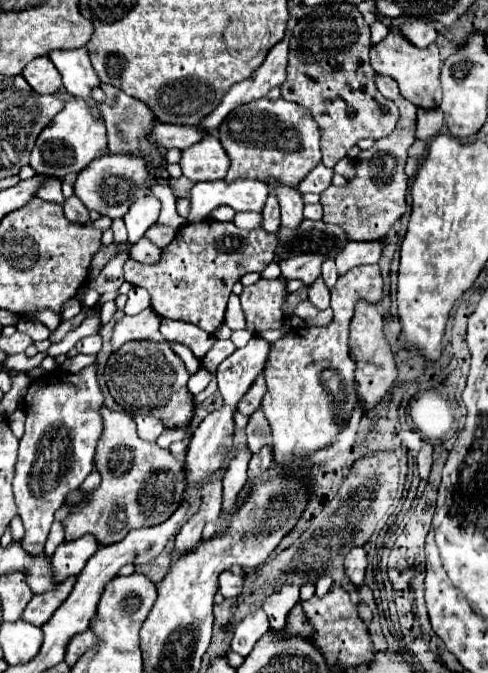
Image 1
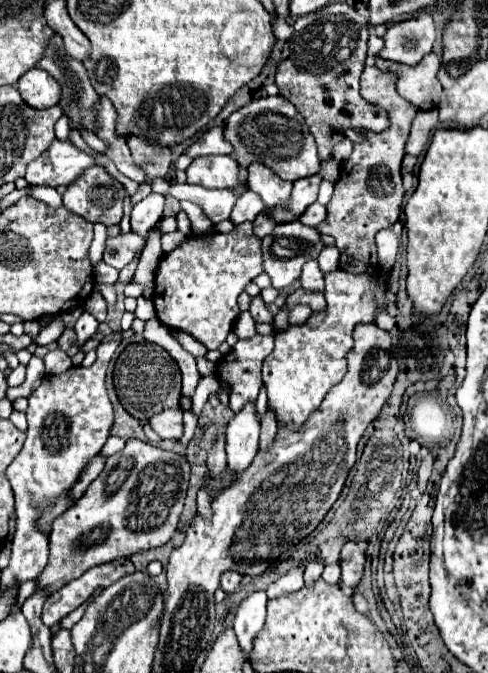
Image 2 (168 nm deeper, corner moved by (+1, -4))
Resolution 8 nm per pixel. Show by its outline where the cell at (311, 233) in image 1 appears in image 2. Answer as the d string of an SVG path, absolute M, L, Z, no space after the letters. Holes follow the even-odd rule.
M298 219L292 223L278 225L270 235L262 239L262 265L264 265L264 273L268 273L272 281L272 287L284 289L292 285L300 277L302 265L310 259L318 259L318 253L322 251L322 247L324 243L320 241L320 233L314 227L302 225Z

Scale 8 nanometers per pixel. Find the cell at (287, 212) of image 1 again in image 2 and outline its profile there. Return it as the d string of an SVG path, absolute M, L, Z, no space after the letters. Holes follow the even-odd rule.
M256 161L246 171L248 171L250 191L258 193L266 207L276 207L276 205L286 207L288 205L288 197L292 191L290 181L282 181L278 175L272 175L272 169Z

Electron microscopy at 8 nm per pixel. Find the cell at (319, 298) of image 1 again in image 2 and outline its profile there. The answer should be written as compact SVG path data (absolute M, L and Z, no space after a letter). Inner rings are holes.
M308 261L302 267L302 275L300 275L300 283L306 291L316 291L316 289L324 289L324 275L318 269L318 261Z

